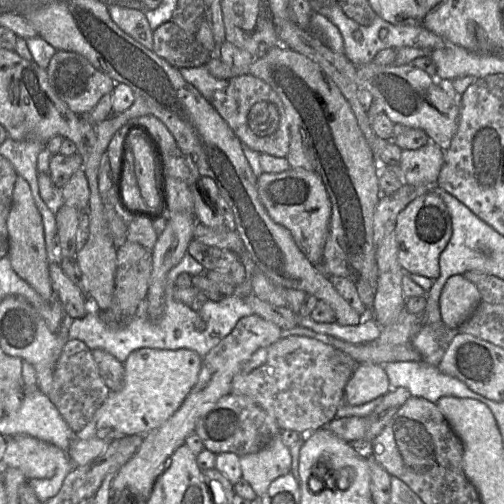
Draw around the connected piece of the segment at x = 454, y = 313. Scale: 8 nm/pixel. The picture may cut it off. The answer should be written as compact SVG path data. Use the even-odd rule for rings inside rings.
M462 275L450 277L440 295L440 314L443 324L457 330L481 302L477 287Z

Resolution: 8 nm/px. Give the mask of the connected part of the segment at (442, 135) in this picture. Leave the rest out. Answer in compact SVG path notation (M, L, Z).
M371 61L356 67L359 88L370 92L395 124L423 130L443 151L450 147L458 127L461 96L452 89L451 81L439 81L411 64L381 65Z

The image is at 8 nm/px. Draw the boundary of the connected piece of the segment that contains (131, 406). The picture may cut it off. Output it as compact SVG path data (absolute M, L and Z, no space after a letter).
M139 348L124 361L124 384L121 390L110 391L89 422L74 433L74 439L94 437L113 441L129 435L144 436L168 420L181 406L195 385L203 358L189 348L173 350Z

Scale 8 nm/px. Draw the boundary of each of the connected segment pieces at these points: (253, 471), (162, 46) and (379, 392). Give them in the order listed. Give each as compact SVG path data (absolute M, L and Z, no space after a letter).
M276 435L268 445L258 452L241 456L242 478L262 497L276 478L291 471L292 457L290 448Z
M172 21L162 24L153 31L152 51L177 69L205 65L212 58L212 53L196 40L195 34L185 32Z
M359 363L344 389L343 402L357 406L382 397L390 391L384 365Z

